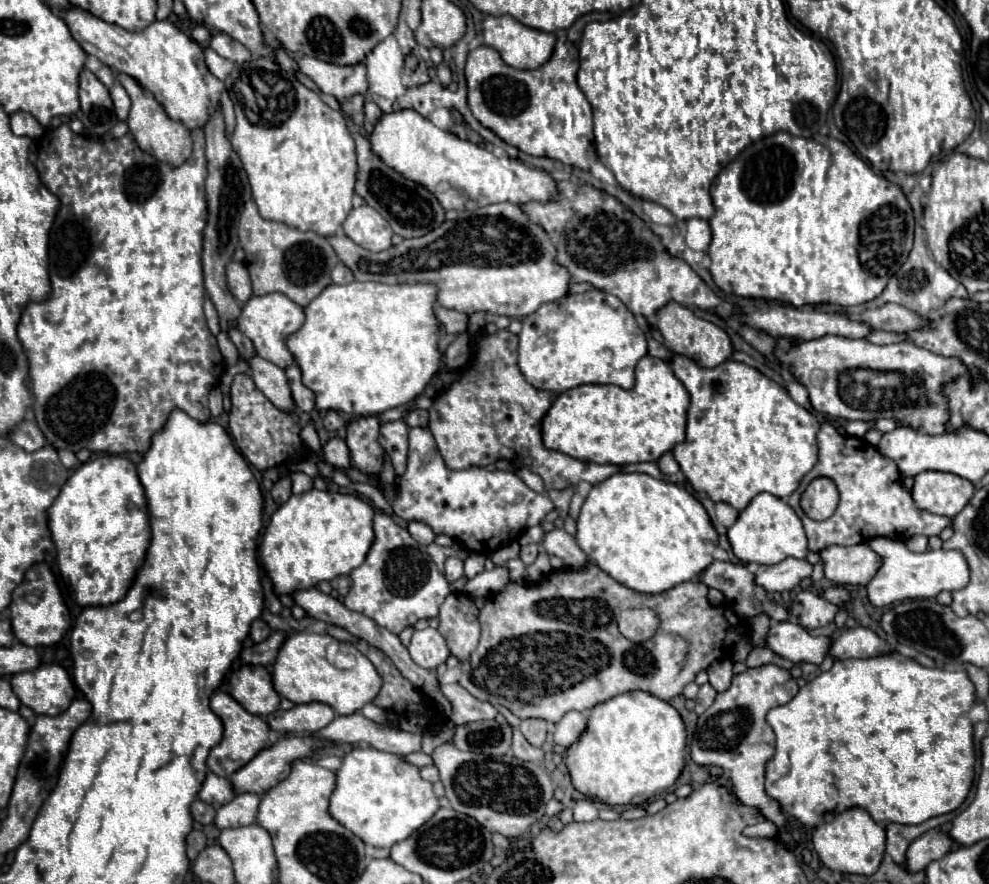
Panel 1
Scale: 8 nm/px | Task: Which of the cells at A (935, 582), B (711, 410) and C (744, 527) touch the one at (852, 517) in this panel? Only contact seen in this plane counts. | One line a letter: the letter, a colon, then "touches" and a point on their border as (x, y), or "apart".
A: touches (887, 537)
B: touches (812, 467)
C: touches (800, 520)

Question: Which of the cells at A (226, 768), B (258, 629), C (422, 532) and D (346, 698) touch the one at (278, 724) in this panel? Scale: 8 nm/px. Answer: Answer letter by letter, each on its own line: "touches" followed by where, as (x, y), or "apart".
A: touches (267, 725)
B: apart
C: apart
D: touches (318, 702)

